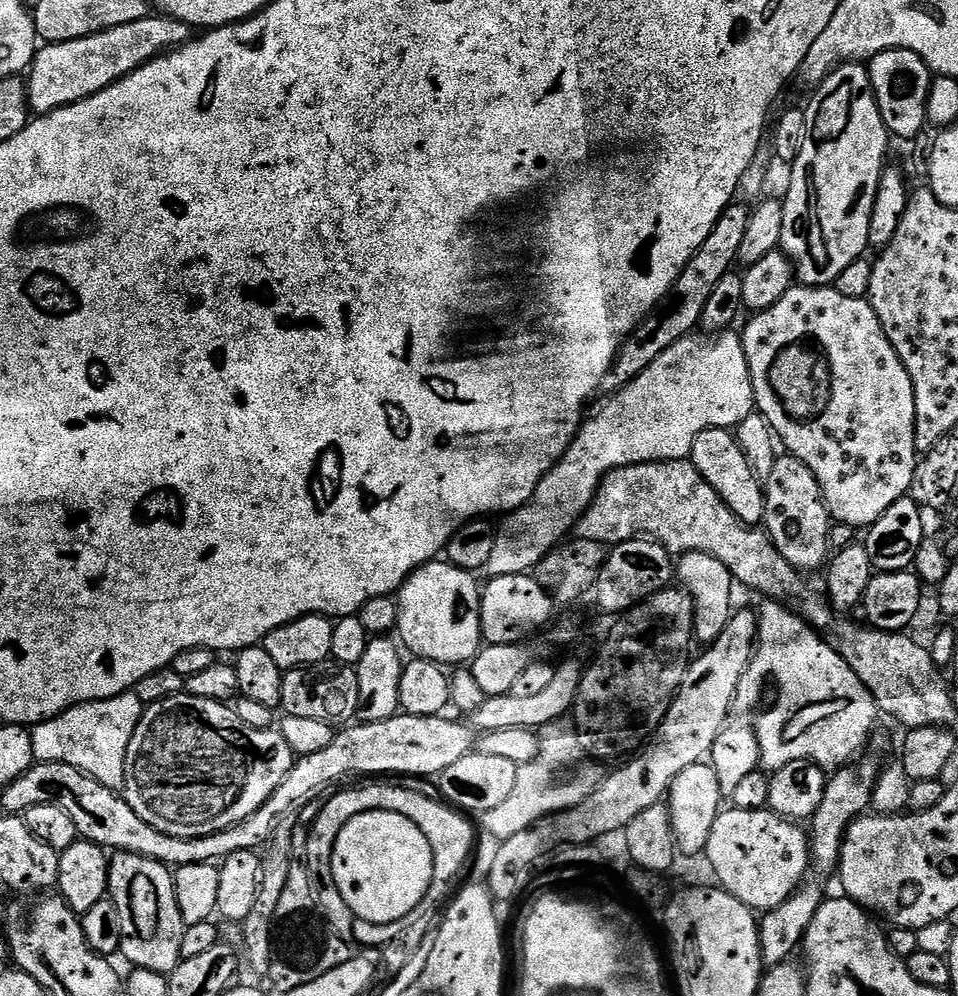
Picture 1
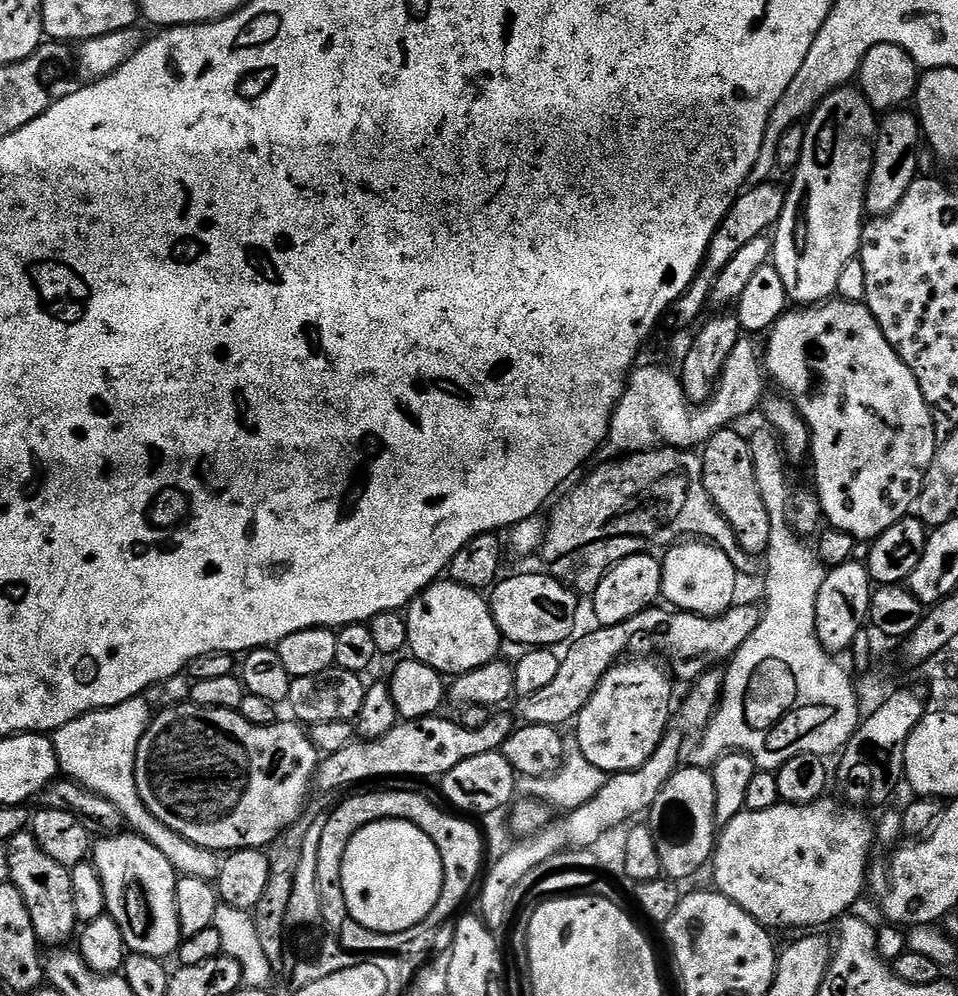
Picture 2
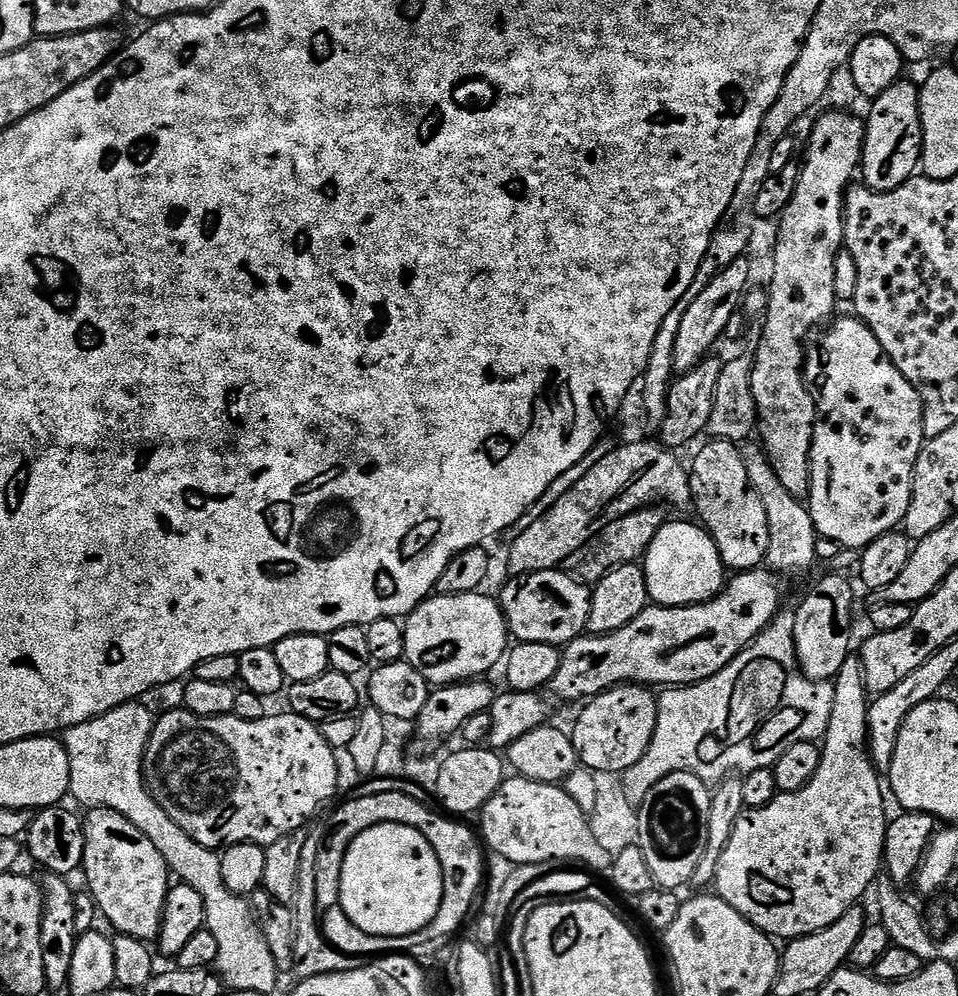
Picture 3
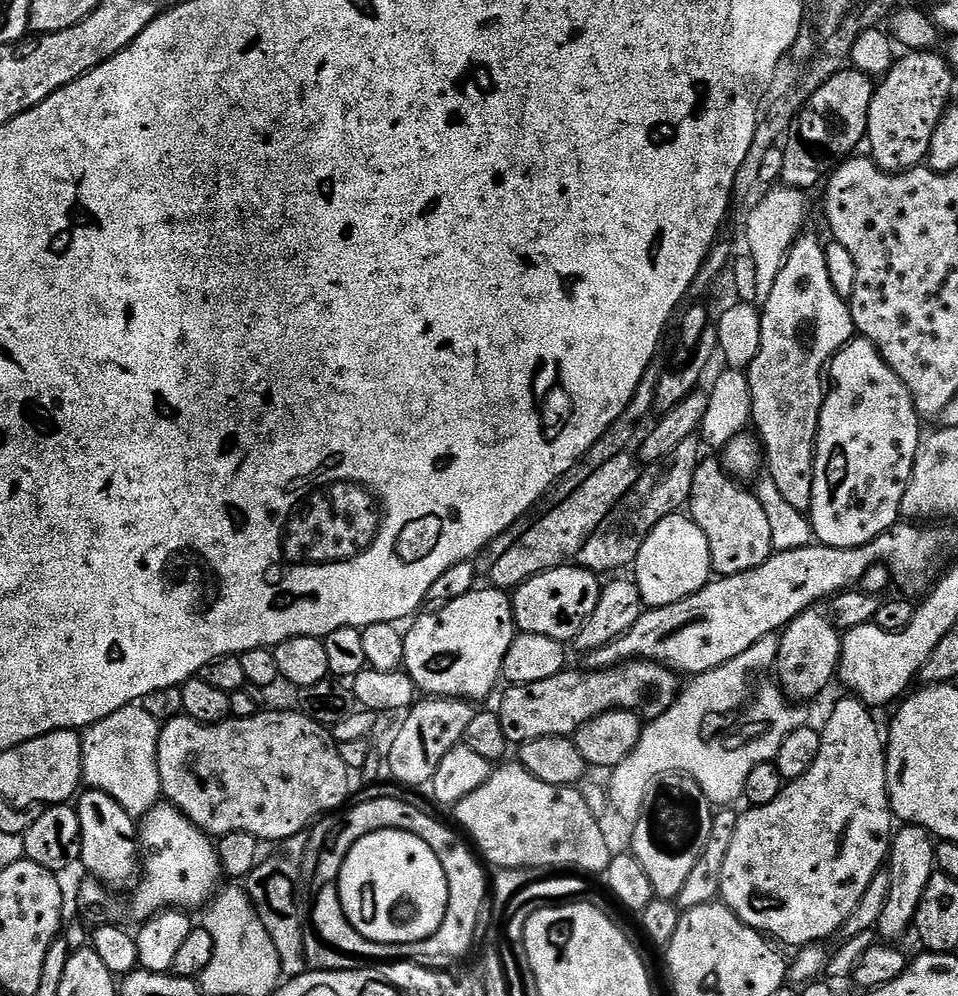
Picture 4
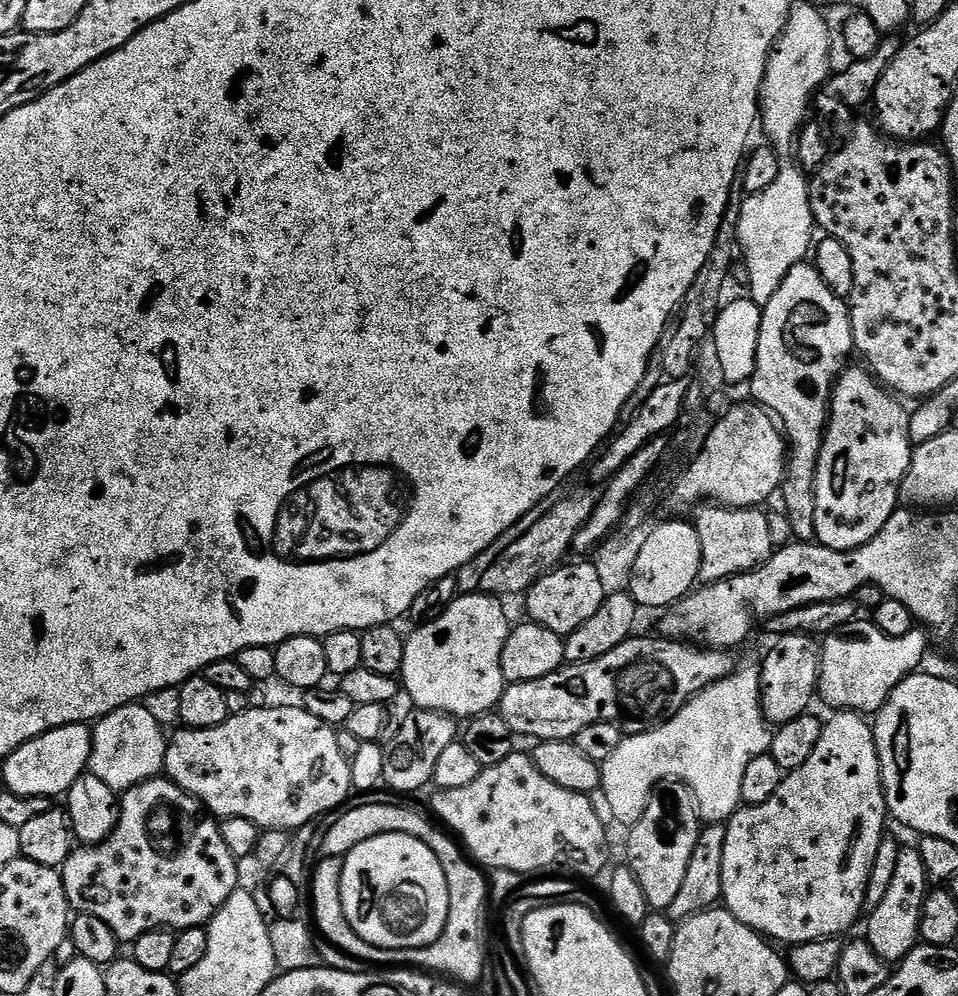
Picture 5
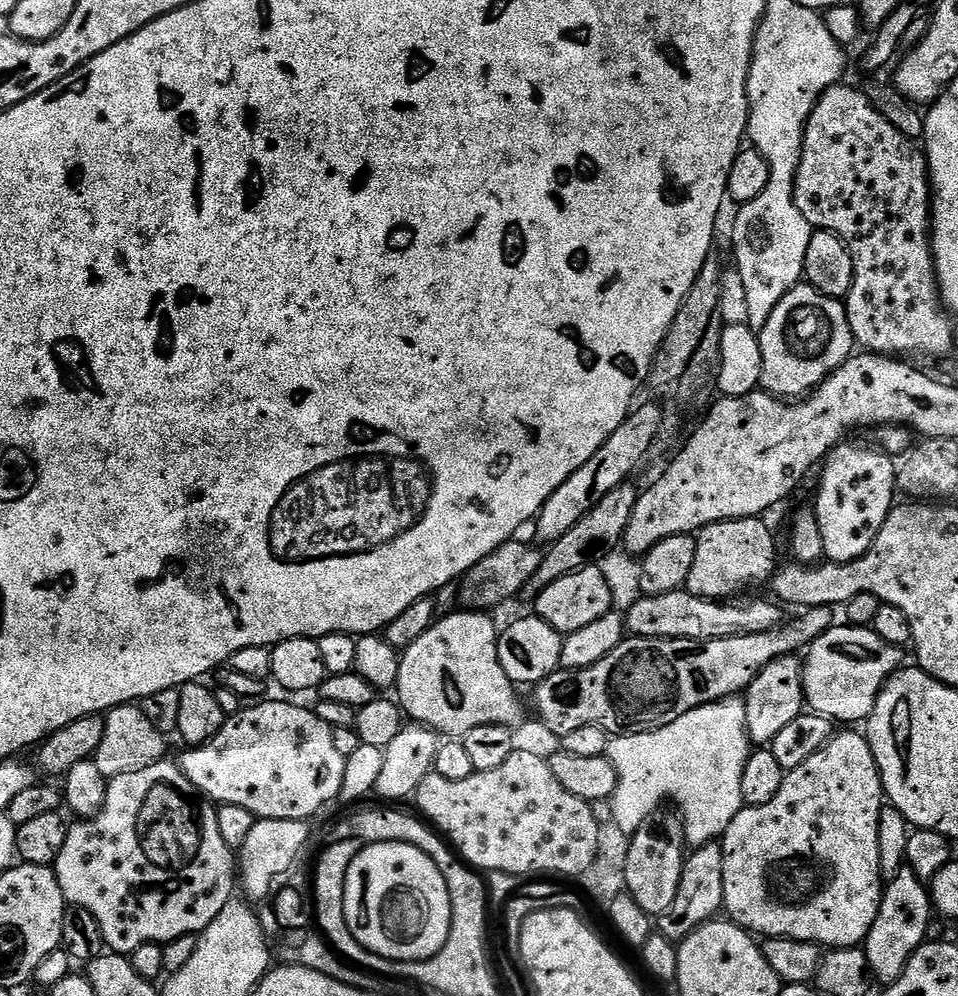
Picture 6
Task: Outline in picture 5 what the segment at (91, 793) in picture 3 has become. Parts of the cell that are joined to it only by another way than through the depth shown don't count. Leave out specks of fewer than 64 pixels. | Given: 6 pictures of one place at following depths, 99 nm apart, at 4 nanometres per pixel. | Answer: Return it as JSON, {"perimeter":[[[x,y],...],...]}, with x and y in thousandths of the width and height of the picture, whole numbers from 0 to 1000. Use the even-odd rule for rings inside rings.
{"perimeter":[[[139,705],[127,709],[99,724],[96,731],[96,756],[92,766],[95,778],[106,781],[106,785],[111,785],[111,789],[115,789],[115,793],[122,797],[134,795],[148,785],[164,782],[171,775],[175,744],[173,733],[157,718],[157,713],[150,711],[149,706]]]}

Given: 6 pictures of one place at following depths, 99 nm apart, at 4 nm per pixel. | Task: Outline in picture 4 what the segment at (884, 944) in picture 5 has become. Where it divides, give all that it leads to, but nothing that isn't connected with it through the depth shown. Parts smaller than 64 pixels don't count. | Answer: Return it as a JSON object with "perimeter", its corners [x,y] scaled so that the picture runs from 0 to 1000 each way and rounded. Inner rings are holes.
{"perimeter":[[[944,829],[941,832],[932,838],[931,848],[927,850],[925,874],[929,878],[929,898],[925,898],[925,910],[921,910],[916,929],[918,939],[927,946],[938,945],[938,940],[949,938],[962,896],[971,885],[977,865],[977,847],[966,831]]]}

